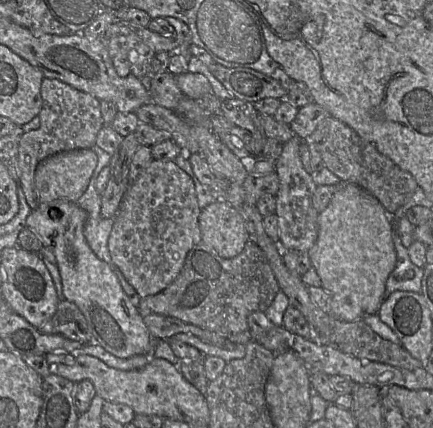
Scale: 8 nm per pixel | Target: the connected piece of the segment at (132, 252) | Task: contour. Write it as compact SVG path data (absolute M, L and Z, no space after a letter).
M153 159L129 185L113 218L108 249L113 263L141 298L163 291L179 276L189 251L202 243L200 214L194 183L173 160Z

